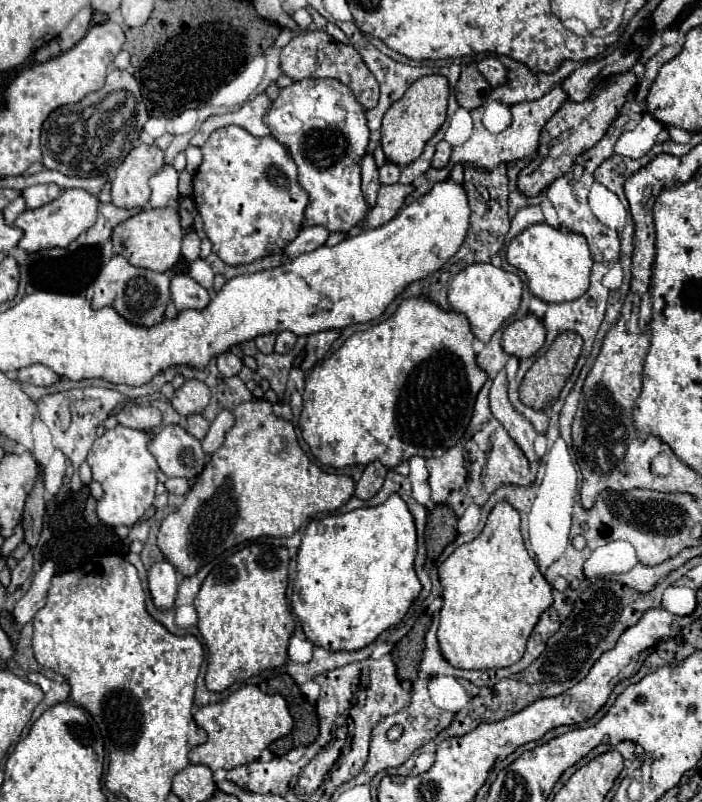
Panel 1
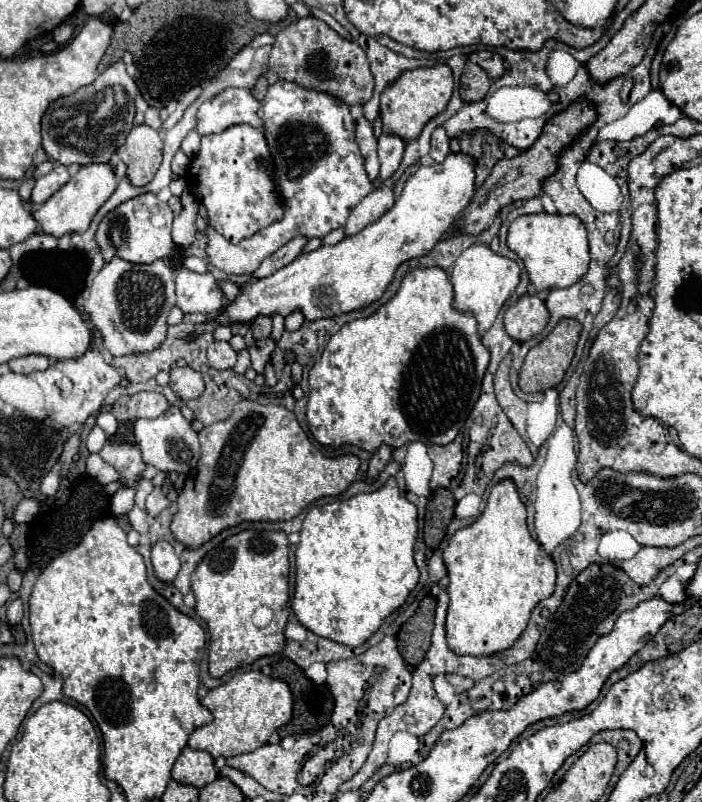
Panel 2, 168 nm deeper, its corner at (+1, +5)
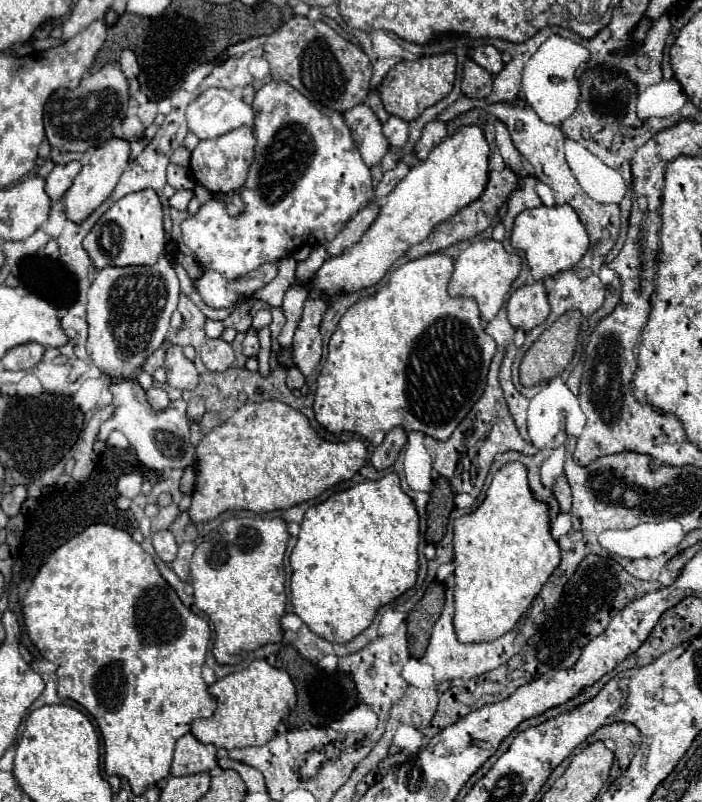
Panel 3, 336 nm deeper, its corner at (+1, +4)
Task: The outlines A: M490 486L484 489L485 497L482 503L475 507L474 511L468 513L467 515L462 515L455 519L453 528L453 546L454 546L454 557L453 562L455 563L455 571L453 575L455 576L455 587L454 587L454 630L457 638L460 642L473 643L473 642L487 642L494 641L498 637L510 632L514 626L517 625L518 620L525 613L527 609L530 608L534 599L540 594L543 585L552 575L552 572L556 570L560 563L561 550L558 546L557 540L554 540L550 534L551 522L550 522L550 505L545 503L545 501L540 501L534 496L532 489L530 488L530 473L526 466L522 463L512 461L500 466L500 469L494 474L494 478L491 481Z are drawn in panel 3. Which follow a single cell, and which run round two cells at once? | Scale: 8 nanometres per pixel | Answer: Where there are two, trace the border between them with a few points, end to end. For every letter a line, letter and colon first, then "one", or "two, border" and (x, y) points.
A: one

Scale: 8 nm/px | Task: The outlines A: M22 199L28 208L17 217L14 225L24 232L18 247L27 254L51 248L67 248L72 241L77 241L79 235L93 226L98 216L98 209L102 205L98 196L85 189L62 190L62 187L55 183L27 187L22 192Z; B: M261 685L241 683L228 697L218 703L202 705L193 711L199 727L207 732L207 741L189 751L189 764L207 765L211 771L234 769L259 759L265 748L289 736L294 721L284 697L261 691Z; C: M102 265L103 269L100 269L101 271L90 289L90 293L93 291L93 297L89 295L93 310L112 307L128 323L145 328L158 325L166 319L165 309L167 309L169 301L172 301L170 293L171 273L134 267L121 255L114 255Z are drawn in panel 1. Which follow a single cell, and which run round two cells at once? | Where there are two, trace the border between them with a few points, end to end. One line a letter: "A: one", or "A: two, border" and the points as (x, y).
A: two, border (62, 190), (48, 203), (37, 208), (28, 208)
B: one
C: one

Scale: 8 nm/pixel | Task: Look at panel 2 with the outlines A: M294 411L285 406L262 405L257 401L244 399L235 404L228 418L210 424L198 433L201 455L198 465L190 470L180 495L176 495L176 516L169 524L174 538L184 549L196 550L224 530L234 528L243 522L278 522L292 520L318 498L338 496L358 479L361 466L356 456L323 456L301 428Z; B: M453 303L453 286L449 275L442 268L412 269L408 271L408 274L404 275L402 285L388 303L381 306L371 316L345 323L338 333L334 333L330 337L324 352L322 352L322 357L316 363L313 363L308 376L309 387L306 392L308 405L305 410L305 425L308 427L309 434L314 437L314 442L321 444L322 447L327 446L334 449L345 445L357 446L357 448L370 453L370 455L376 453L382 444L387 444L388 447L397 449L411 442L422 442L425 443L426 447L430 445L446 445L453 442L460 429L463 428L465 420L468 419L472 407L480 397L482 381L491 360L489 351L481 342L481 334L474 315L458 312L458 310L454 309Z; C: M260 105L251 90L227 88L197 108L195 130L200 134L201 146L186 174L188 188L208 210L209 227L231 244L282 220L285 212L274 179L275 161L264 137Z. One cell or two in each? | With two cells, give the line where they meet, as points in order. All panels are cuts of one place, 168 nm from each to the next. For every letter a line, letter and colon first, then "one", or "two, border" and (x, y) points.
A: one
B: one
C: two, border (262, 127), (254, 127), (248, 123), (235, 123), (222, 131), (209, 133), (201, 137)

